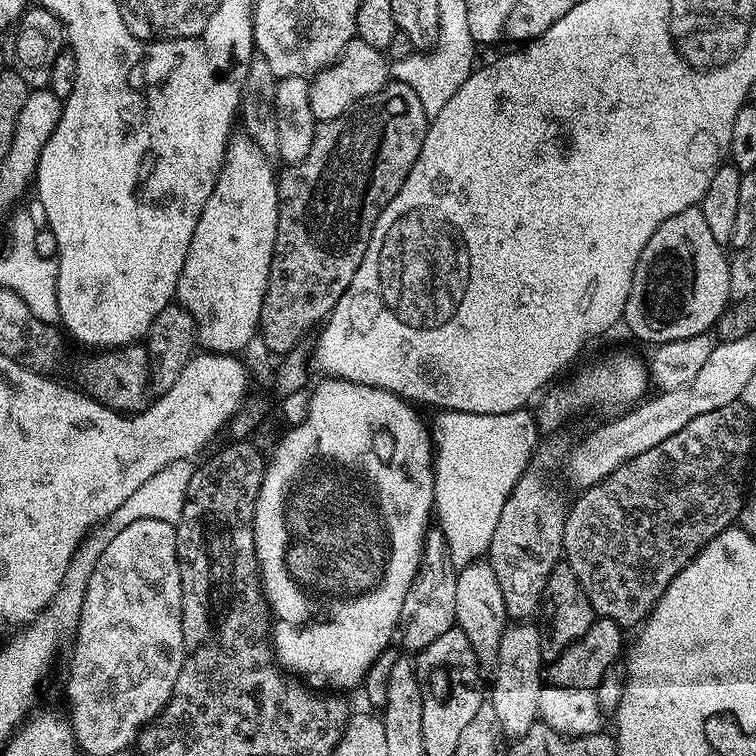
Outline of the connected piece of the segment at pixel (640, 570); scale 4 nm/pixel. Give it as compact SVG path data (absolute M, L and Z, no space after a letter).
M742 403L721 406L718 410L710 410L710 414L698 414L694 422L686 422L678 434L670 434L666 442L658 442L658 446L653 446L650 450L638 454L638 458L630 458L614 474L602 478L594 486L583 489L580 496L575 501L571 501L568 509L568 516L564 519L564 550L563 559L568 568L574 570L586 598L590 602L593 613L597 617L605 616L614 622L618 622L620 627L628 630L630 626L639 626L647 620L652 613L652 607L659 602L666 586L674 582L676 575L682 571L691 560L693 560L708 543L714 539L722 530L733 527L737 523L741 508L744 507L746 491L744 492L744 471L748 468L748 455L752 452L752 416L753 413Z

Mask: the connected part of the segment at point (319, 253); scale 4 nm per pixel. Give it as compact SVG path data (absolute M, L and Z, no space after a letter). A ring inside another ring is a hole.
M390 82L382 90L378 90L353 104L347 112L343 112L338 118L330 118L317 123L314 142L310 142L310 150L306 154L306 158L302 158L297 164L288 164L285 167L285 172L281 171L279 173L276 185L278 198L280 199L280 205L278 206L278 234L274 242L274 254L272 255L272 264L268 275L266 294L262 302L262 314L260 315L258 329L259 339L261 341L264 339L264 344L270 351L283 354L301 347L303 340L300 339L312 327L315 329L317 325L327 320L329 314L334 310L338 298L342 298L342 294L346 294L346 286L350 286L350 282L354 282L354 273L358 270L358 266L362 266L366 246L370 246L372 231L382 214L382 210L386 210L386 206L394 198L394 194L398 194L402 182L406 182L406 178L418 158L418 150L422 150L422 142L426 142L429 123L430 118L426 114L426 110L422 110L422 101L418 98L418 94L414 90L410 90L410 86L399 82Z

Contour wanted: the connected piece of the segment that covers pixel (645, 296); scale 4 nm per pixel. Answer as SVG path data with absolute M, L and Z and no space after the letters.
M699 207L682 210L682 214L674 214L674 218L666 218L658 230L646 242L646 250L638 258L638 266L634 270L634 282L630 286L630 298L626 298L626 310L623 323L640 340L649 346L672 342L675 339L688 339L694 335L702 335L715 329L716 321L723 314L733 299L730 290L730 256L725 245L710 234L710 226L706 218L702 218Z

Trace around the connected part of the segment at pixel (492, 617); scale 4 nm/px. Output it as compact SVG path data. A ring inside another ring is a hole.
M481 558L475 560L473 564L463 565L457 571L456 585L458 594L454 594L455 627L460 628L462 634L466 634L466 638L470 638L470 644L474 646L474 652L481 665L495 665L502 634L510 623L510 617L506 610L506 602L502 598L502 586L498 586L498 578L491 563Z

